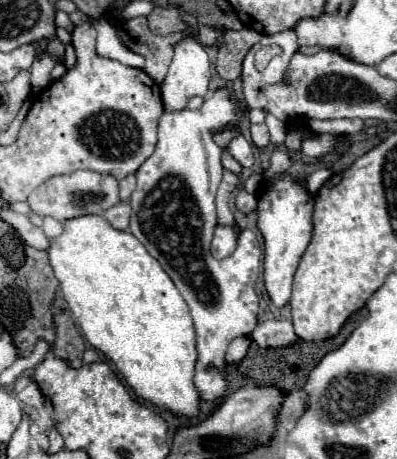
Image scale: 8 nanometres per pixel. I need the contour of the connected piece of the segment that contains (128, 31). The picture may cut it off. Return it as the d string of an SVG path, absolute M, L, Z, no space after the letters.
M145 17L129 19L119 25L119 37L125 41L125 45L145 57L145 67L147 75L155 79L155 83L161 83L169 71L169 63L173 57L173 47L177 41L181 41L185 35L191 35L193 31L185 33L175 33L175 35L155 35L147 27Z

